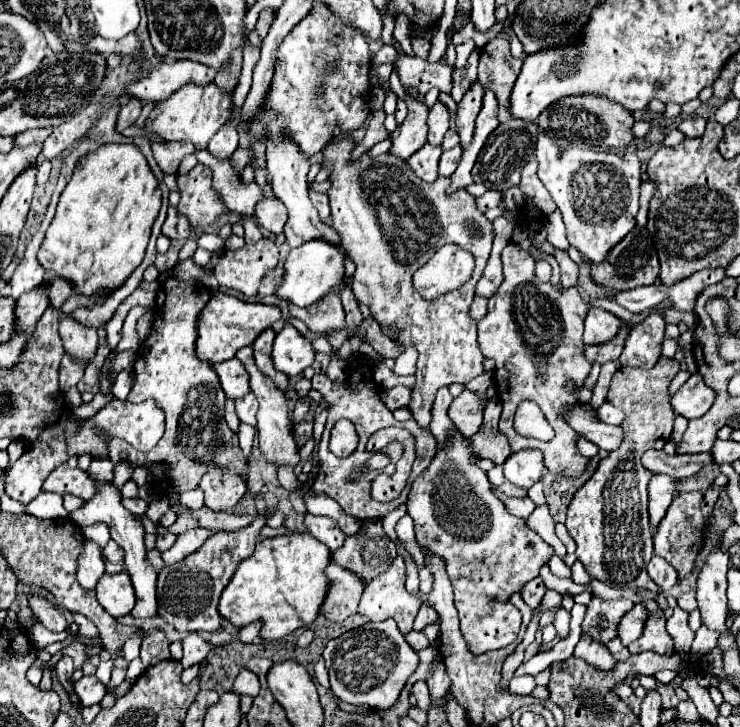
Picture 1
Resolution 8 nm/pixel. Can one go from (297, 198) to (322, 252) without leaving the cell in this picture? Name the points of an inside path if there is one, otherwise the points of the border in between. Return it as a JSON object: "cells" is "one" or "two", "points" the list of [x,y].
{"cells":"two","points":[[292,249],[301,247],[303,244],[306,244],[311,240],[325,241],[335,246],[340,245]]}

